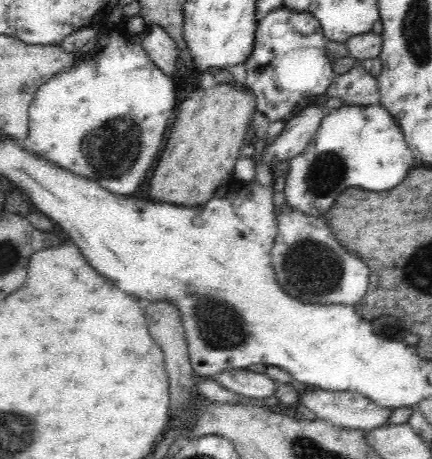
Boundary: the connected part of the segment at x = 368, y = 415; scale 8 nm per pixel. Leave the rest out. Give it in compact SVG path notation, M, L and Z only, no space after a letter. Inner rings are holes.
M314 387L307 389L306 392L301 392L299 402L303 403L308 410L312 410L317 419L331 422L337 427L362 429L365 432L384 425L392 412L390 408L382 408L380 405L374 404L374 401L358 391L327 391Z

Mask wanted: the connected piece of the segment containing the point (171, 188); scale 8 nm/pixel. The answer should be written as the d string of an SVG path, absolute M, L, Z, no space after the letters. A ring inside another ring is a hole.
M242 76L235 83L218 83L210 88L196 88L176 112L174 130L162 152L158 168L152 176L150 196L156 202L170 202L185 207L204 204L214 196L220 180L233 179L233 167L256 110L256 98L242 85Z

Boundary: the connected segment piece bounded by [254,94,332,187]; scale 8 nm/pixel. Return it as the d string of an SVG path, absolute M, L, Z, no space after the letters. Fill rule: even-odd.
M326 94L318 95L313 102L306 104L297 115L285 122L277 139L263 149L259 160L255 162L257 170L255 184L266 187L274 186L269 171L270 163L274 160L293 159L310 144L319 125L322 124L323 117L332 109L324 105L324 100L327 98Z

